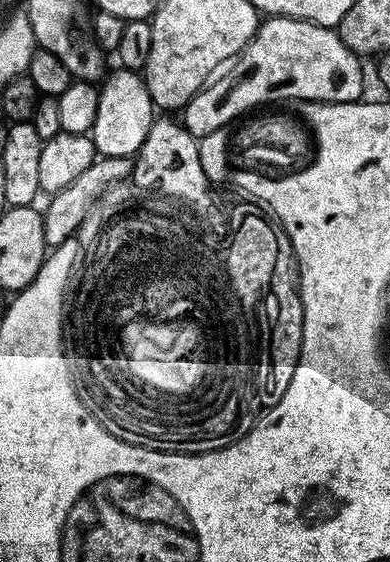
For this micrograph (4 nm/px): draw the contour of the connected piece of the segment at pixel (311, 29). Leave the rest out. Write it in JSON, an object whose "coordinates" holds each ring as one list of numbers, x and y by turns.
{"coordinates":[[269,16,261,20,259,29,252,36,252,42,231,62,230,67,225,68,219,76,209,81,188,100,182,110,184,130,191,137,197,139,205,137,232,121,243,118,249,111,255,110,252,109,255,105,268,100,272,100,272,103,295,100,359,102,365,96,363,95,364,69,360,65,363,65,361,58,352,53,350,47,346,47,346,43,342,43,340,34,335,28,299,21,293,17]]}

